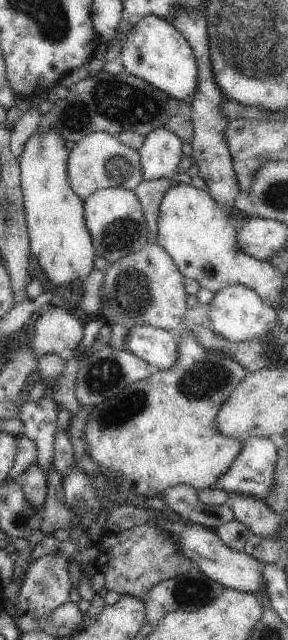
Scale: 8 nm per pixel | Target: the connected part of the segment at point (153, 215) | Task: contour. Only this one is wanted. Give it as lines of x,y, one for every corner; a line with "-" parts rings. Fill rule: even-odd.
159,178
151,182
144,180
133,192
140,201
146,225
148,225
149,241
156,241
158,237
161,202
170,187
171,178

